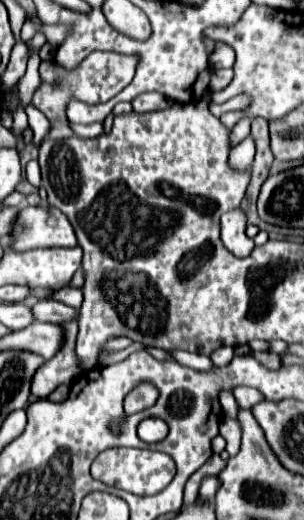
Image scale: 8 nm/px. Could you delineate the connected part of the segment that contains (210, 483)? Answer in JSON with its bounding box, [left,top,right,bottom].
[198,475,220,503]

